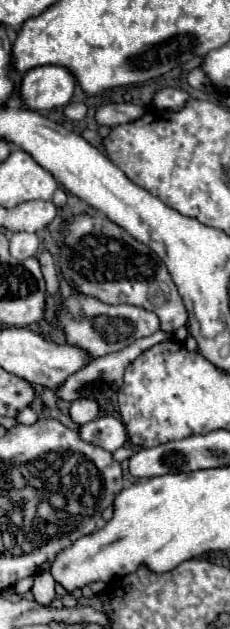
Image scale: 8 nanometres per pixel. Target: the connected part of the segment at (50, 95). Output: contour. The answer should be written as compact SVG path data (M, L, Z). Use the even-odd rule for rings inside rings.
M38 66L24 74L20 98L30 110L52 110L66 106L74 94L74 76L62 66Z

